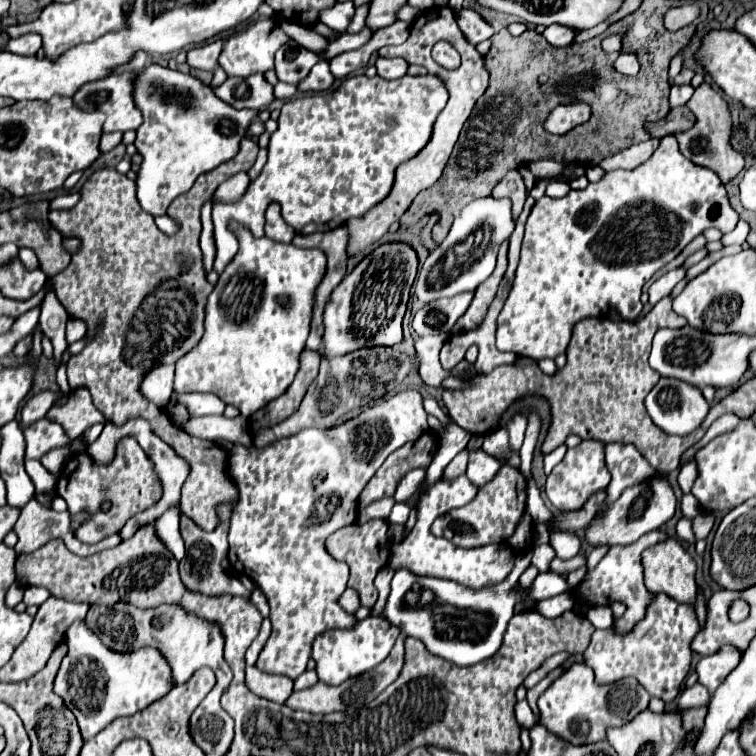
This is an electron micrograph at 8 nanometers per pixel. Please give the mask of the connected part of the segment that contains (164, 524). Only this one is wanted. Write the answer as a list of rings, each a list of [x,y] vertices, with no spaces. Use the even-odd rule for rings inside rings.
[[[177,508],[167,510],[159,520],[155,520],[155,532],[157,532],[157,538],[163,542],[163,546],[175,556],[175,560],[181,560],[185,556],[183,538],[179,534],[179,512],[177,512]]]

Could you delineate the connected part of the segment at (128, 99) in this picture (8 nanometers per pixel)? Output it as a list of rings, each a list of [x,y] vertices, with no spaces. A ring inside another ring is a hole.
[[[125,72],[87,82],[75,92],[73,102],[81,110],[105,112],[107,120],[103,132],[137,130],[143,124],[143,118],[131,96],[131,80],[133,72]]]

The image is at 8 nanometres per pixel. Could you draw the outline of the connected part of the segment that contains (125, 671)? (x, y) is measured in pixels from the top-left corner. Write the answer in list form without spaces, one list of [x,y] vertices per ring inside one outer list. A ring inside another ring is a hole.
[[[75,622],[69,628],[65,644],[69,646],[69,652],[55,678],[55,692],[75,714],[83,740],[97,736],[115,718],[131,716],[147,708],[151,702],[159,700],[159,696],[171,690],[169,664],[153,648],[141,648],[139,652],[129,654],[113,652],[103,646],[103,642],[85,626],[85,622]]]

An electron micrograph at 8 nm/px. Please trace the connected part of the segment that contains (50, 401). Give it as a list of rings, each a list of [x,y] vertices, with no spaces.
[[[51,390],[35,394],[35,400],[27,400],[27,404],[21,410],[21,428],[27,428],[33,422],[45,418],[49,408],[57,404],[61,398],[63,398],[63,392],[51,392]]]

